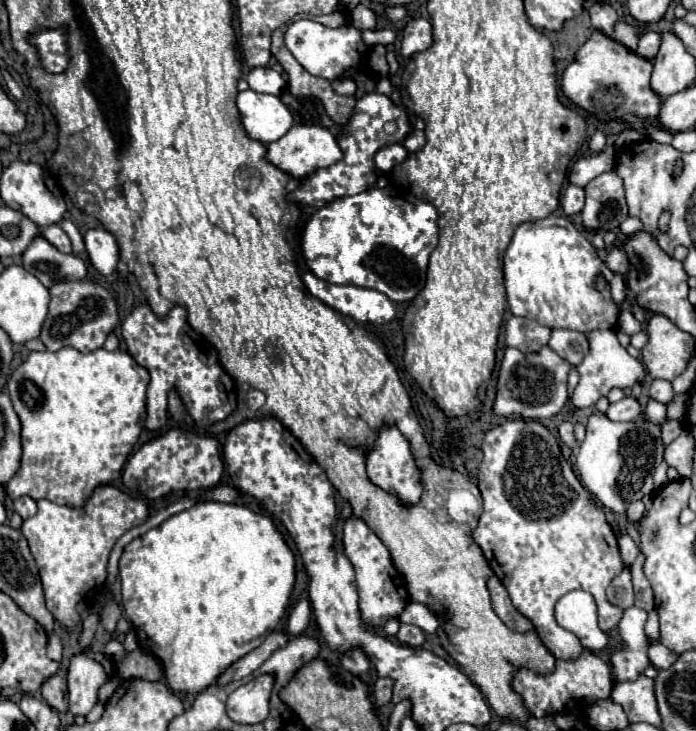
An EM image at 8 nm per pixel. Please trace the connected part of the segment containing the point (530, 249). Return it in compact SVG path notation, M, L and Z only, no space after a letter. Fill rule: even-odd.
M554 213L544 219L518 225L504 255L504 287L510 311L514 315L536 319L550 329L564 327L582 333L590 333L592 329L614 329L620 309L610 297L612 277L614 273L598 257L596 247L572 225L568 217L560 217Z

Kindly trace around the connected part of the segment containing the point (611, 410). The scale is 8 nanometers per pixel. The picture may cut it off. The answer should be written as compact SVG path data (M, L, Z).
M624 397L618 403L612 403L606 411L610 421L634 421L640 415L640 403L634 397Z

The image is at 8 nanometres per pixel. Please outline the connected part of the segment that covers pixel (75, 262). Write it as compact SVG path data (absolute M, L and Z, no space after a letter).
M36 237L22 253L22 267L40 279L44 287L52 287L58 281L72 281L86 277L86 265L76 255L60 253L44 237Z

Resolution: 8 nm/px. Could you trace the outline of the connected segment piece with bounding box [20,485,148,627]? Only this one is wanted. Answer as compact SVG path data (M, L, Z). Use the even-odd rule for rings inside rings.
M100 485L82 507L56 505L48 499L38 501L38 513L28 517L20 531L28 539L32 557L40 569L46 607L66 627L80 621L80 613L92 607L92 597L106 581L108 555L116 541L132 527L148 519L148 505L130 497L114 485Z

